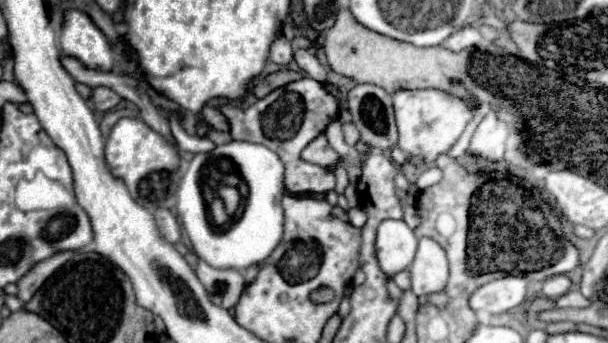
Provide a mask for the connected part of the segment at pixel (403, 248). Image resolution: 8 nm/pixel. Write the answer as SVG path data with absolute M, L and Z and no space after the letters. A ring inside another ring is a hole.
M384 220L376 234L376 258L386 276L406 270L416 254L418 238L404 220Z

